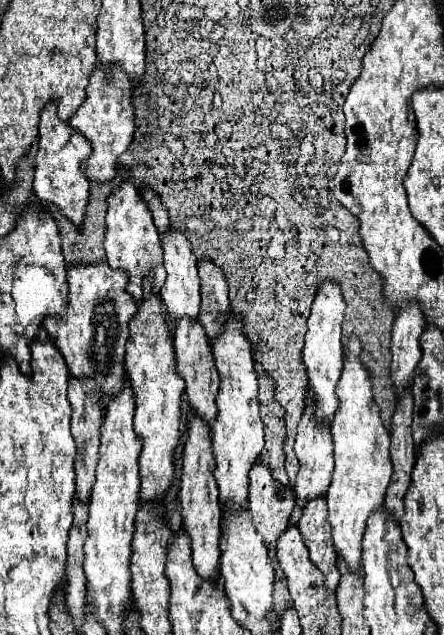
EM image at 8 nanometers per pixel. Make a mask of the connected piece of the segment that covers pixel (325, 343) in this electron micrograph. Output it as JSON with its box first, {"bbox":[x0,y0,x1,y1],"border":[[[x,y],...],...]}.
{"bbox":[304,280,344,422],"border":[[[324,280],[318,284],[318,292],[314,296],[310,316],[308,316],[308,332],[304,346],[304,364],[308,368],[308,386],[316,398],[316,420],[330,422],[338,408],[336,384],[342,372],[342,318],[344,318],[344,300],[338,282]]]}

